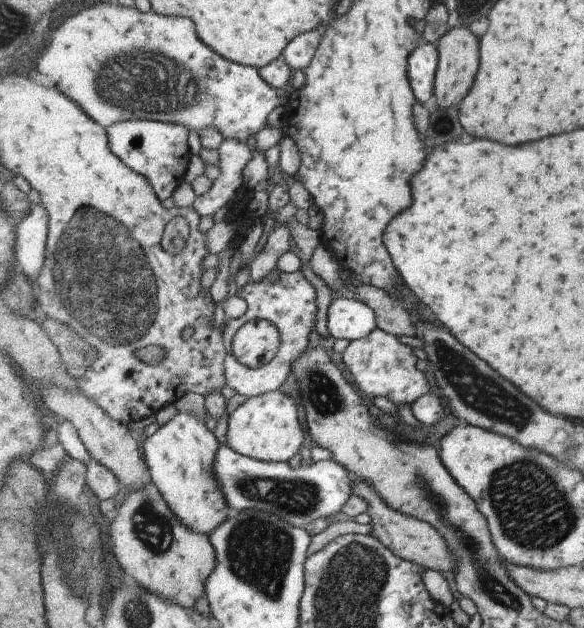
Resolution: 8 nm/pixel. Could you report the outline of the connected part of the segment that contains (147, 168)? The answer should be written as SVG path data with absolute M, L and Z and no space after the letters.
M137 119L116 123L108 128L108 132L109 145L115 155L124 159L135 171L145 175L156 187L162 200L174 197L184 182L191 163L189 128L161 120Z

